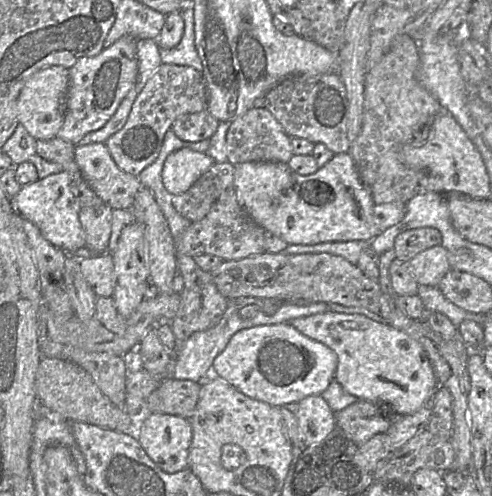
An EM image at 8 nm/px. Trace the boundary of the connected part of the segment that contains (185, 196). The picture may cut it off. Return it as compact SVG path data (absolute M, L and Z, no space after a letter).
M215 162L185 193L173 196L172 204L176 211L190 223L202 220L219 197L228 189L234 189L235 166L229 162Z

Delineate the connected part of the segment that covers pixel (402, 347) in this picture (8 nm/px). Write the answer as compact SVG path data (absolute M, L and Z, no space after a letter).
M325 312L289 322L300 333L332 349L338 358L334 379L355 396L398 416L412 414L431 400L438 388L426 352L419 342L394 327L363 315Z

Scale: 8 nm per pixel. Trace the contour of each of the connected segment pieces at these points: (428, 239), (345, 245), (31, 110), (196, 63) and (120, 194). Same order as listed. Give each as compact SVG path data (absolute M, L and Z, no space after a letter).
M424 227L400 233L394 242L396 258L406 263L419 253L441 245L441 233L434 228Z
M371 241L325 242L315 245L288 245L287 248L276 254L319 254L327 253L340 256L353 265L357 265L361 252L371 246Z
M61 66L43 68L25 82L17 99L17 119L36 140L56 137L64 121L68 87L68 69Z
M192 1L187 2L180 10L184 20L184 31L178 45L171 49L159 48L162 63L191 66L203 71L203 65L195 47L194 17Z
M104 143L75 145L75 161L91 189L112 209L130 209L141 186L137 176L120 169Z

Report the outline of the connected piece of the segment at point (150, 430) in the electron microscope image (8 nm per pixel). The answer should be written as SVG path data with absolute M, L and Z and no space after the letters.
M149 412L137 425L137 439L151 460L172 474L188 468L192 427L184 417Z

